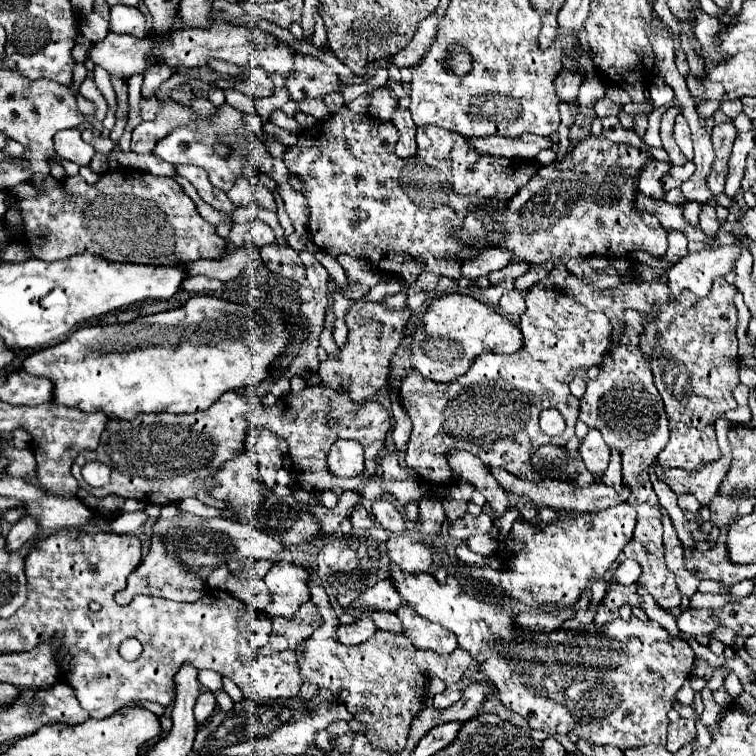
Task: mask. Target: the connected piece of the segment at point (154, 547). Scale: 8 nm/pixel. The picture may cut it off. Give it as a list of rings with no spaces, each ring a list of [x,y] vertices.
[[[157,537],[151,539],[151,551],[145,557],[145,561],[129,575],[127,587],[115,595],[115,601],[119,605],[129,605],[135,595],[157,595],[157,597],[167,597],[173,601],[197,601],[201,595],[205,595],[207,585],[205,579],[177,563],[171,555],[165,555],[165,547],[161,547],[161,541]]]

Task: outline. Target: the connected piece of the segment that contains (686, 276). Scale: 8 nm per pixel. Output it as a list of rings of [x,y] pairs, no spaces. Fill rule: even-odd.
[[[739,239],[735,245],[729,247],[703,249],[699,253],[683,257],[667,273],[673,297],[677,297],[681,289],[688,289],[697,297],[707,296],[715,277],[725,277],[727,273],[733,271],[733,265],[741,253],[741,243],[745,243],[747,247],[747,241]]]

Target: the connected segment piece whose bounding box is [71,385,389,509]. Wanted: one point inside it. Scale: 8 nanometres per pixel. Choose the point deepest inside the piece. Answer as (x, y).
(160, 459)

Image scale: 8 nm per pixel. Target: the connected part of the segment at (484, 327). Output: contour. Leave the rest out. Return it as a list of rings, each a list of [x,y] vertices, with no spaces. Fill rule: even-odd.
[[[443,295],[435,299],[427,313],[423,315],[421,325],[413,327],[411,343],[411,361],[413,367],[427,379],[437,383],[449,383],[467,373],[471,361],[481,353],[503,353],[511,355],[523,347],[521,331],[469,295]]]

